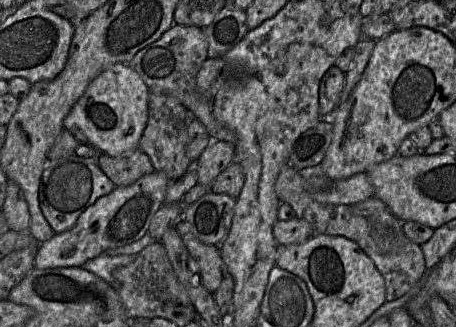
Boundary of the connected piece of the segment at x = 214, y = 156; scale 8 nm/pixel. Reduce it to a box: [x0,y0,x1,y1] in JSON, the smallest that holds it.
[196,140,235,186]

